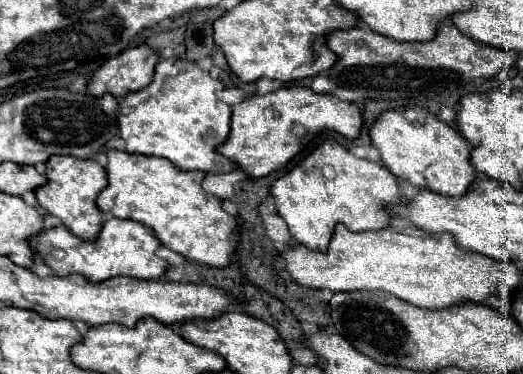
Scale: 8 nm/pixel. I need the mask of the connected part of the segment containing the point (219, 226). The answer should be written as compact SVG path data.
M107 151L109 185L101 191L97 205L117 219L133 219L155 231L159 241L183 257L209 265L227 267L237 249L237 221L225 213L221 199L207 195L201 187L205 173L181 171L161 157L145 157L123 151Z

